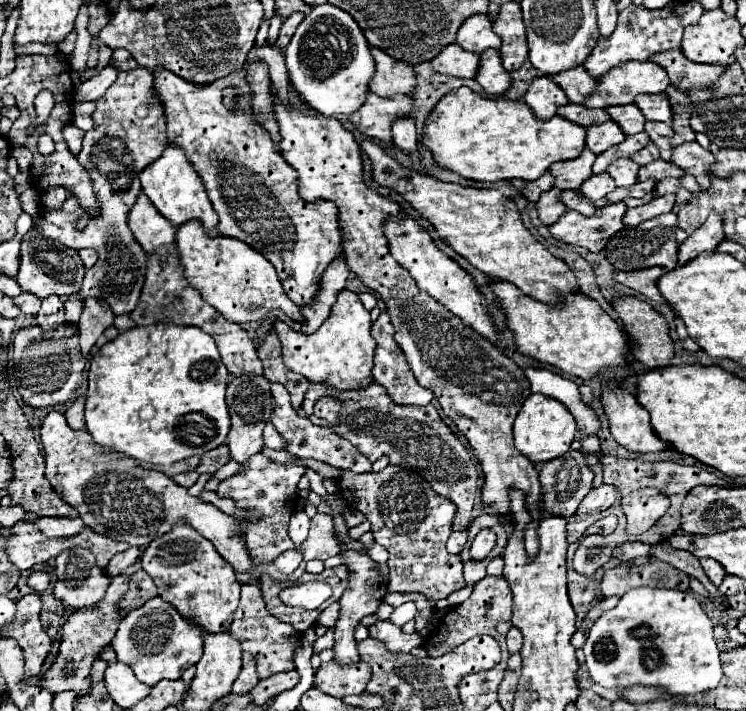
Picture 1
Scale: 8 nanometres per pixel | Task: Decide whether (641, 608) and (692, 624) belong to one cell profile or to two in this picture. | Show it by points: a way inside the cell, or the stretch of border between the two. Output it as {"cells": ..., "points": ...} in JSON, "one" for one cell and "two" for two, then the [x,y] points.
{"cells":"one","points":[[655,621]]}

